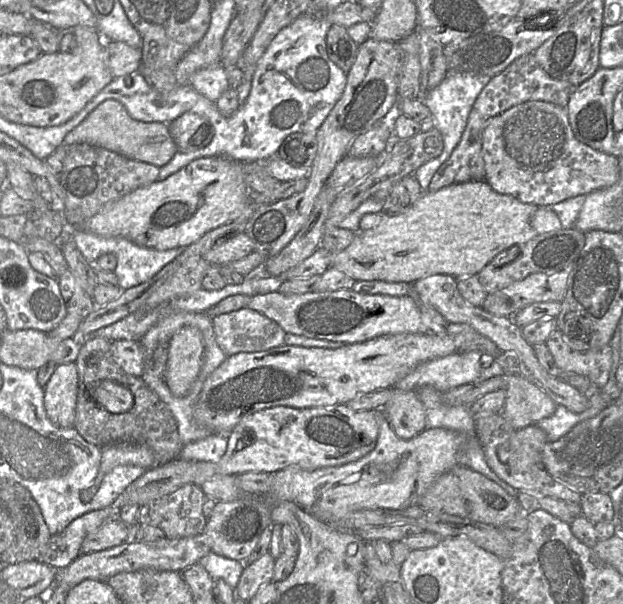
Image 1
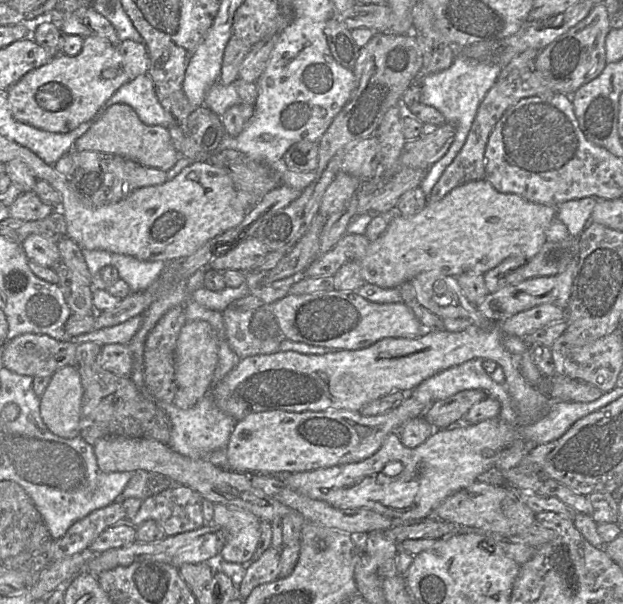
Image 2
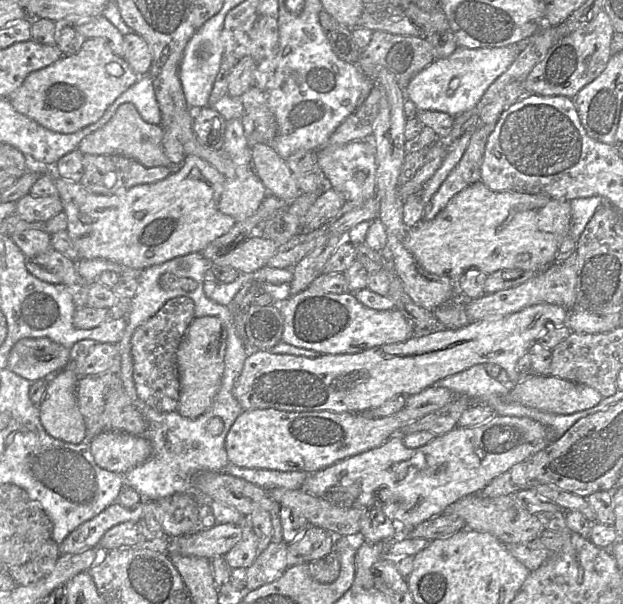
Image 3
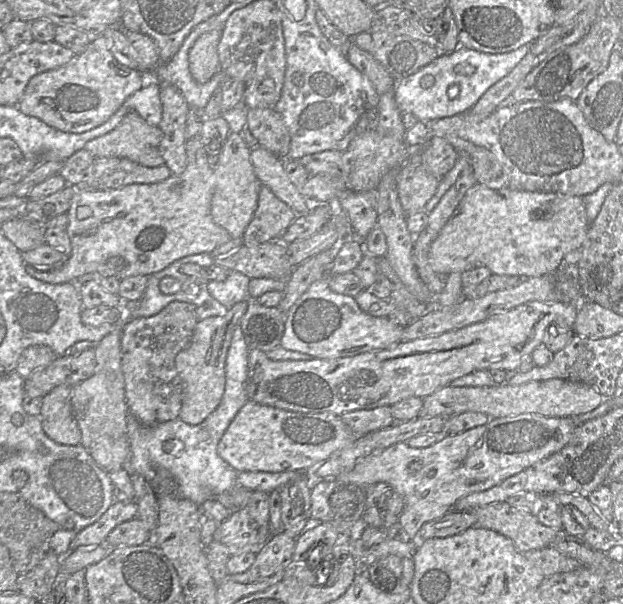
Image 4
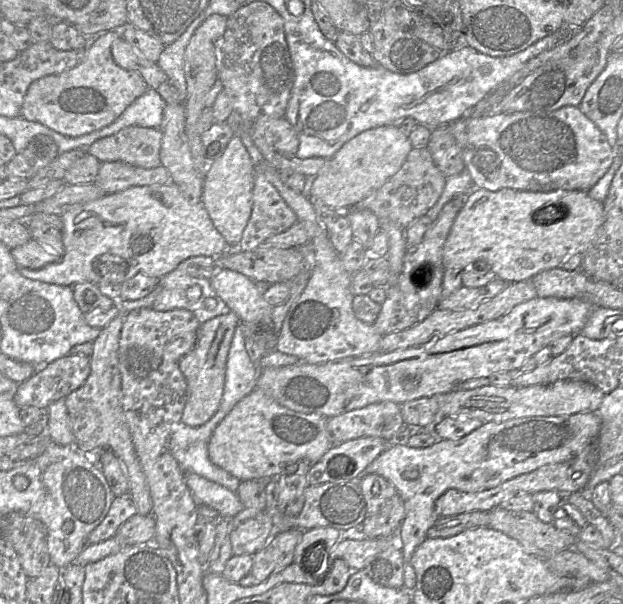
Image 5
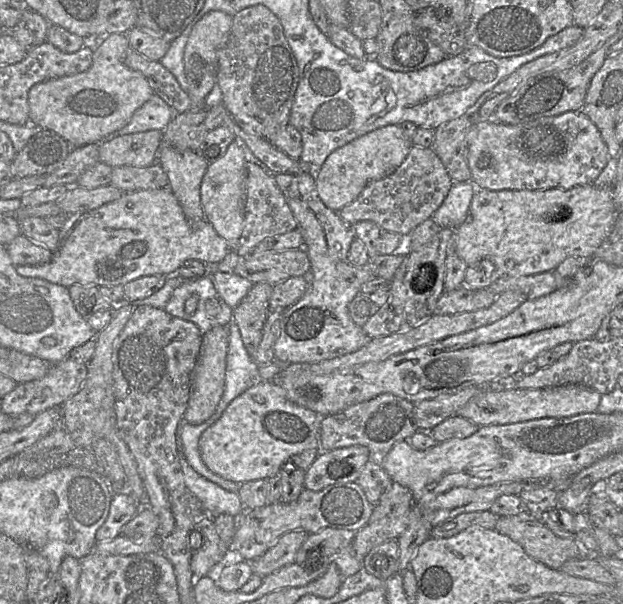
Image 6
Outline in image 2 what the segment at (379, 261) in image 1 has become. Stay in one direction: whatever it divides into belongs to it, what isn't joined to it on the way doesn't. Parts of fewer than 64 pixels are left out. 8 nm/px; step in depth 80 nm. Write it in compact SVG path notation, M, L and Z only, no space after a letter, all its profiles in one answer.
M485 179L470 181L453 188L440 201L426 204L419 213L411 217L403 217L396 213L394 215L389 215L389 222L385 231L376 240L369 242L366 255L358 261L361 276L364 281L369 284L381 288L397 288L401 283L410 282L416 275L427 271L439 271L445 275L454 277L460 275L483 275L508 257L521 256L524 258L531 258L536 255L547 241L546 231L556 217L556 206L531 202L514 193L497 192Z

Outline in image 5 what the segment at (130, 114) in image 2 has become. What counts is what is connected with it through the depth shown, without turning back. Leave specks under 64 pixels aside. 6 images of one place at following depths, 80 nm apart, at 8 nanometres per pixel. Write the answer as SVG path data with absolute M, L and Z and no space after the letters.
M128 126L92 143L87 152L100 162L120 161L142 168L161 165L159 128Z

